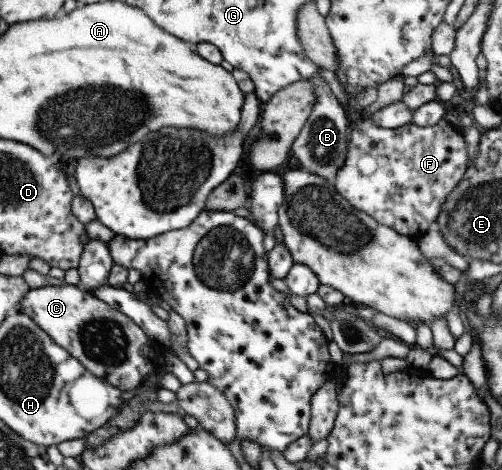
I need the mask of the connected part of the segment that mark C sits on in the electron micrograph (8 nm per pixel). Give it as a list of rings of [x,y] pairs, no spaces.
[[[45,285],[29,289],[16,310],[31,316],[55,344],[65,348],[89,372],[123,392],[134,390],[143,377],[155,372],[155,366],[151,366],[151,340],[141,326],[81,286]]]

